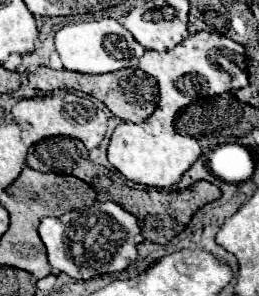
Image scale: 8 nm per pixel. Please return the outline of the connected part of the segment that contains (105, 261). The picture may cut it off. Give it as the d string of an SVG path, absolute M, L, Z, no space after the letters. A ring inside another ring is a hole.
M95 201L83 211L71 211L55 219L43 219L39 235L47 247L47 257L55 273L67 273L73 279L93 279L103 273L123 271L137 259L135 245L141 241L137 217L117 203Z

